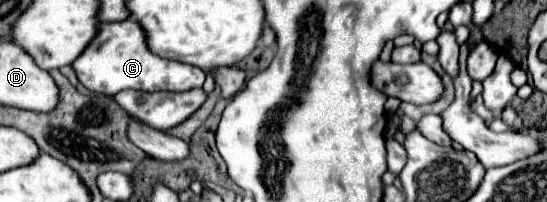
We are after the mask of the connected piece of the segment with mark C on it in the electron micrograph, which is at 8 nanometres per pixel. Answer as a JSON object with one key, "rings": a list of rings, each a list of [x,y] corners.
{"rings":[[[124,19],[120,23],[100,23],[96,39],[88,43],[86,51],[78,55],[72,63],[78,81],[92,93],[104,93],[114,97],[118,91],[136,89],[136,91],[188,91],[202,87],[206,75],[200,67],[186,63],[176,63],[152,55],[146,47],[146,37],[142,27],[134,19]]]}

